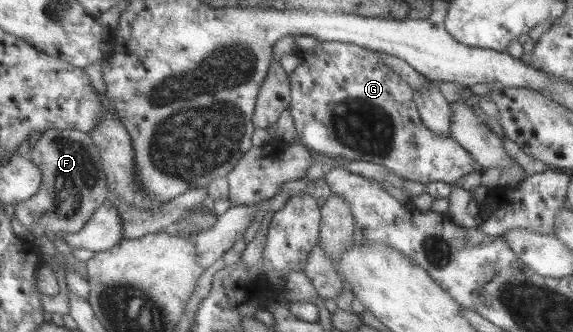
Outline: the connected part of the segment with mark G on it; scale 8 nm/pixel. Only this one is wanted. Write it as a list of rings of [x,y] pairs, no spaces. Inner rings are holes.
[[[319,41],[312,50],[309,50],[309,52],[299,52],[299,64],[297,64],[295,70],[289,74],[288,82],[291,85],[288,112],[291,113],[295,132],[298,132],[300,142],[314,155],[318,154],[323,157],[345,157],[346,159],[351,160],[361,160],[363,158],[365,162],[374,162],[375,164],[384,166],[387,170],[393,172],[401,179],[420,181],[423,184],[440,181],[453,186],[462,176],[464,177],[469,173],[482,171],[479,163],[475,162],[475,159],[469,156],[469,152],[467,152],[467,150],[465,150],[453,137],[450,135],[435,135],[435,133],[429,131],[429,129],[422,124],[414,104],[414,94],[411,90],[411,86],[406,84],[386,65],[383,65],[377,52],[341,41]]]

